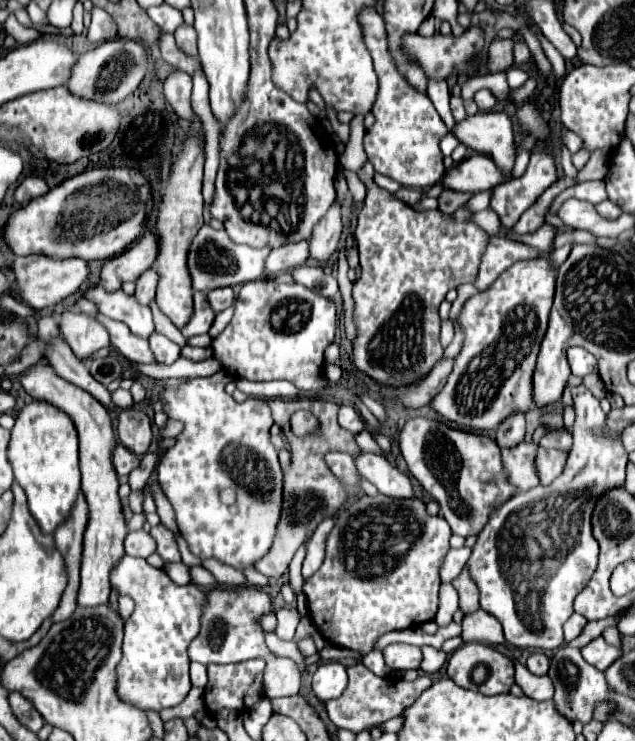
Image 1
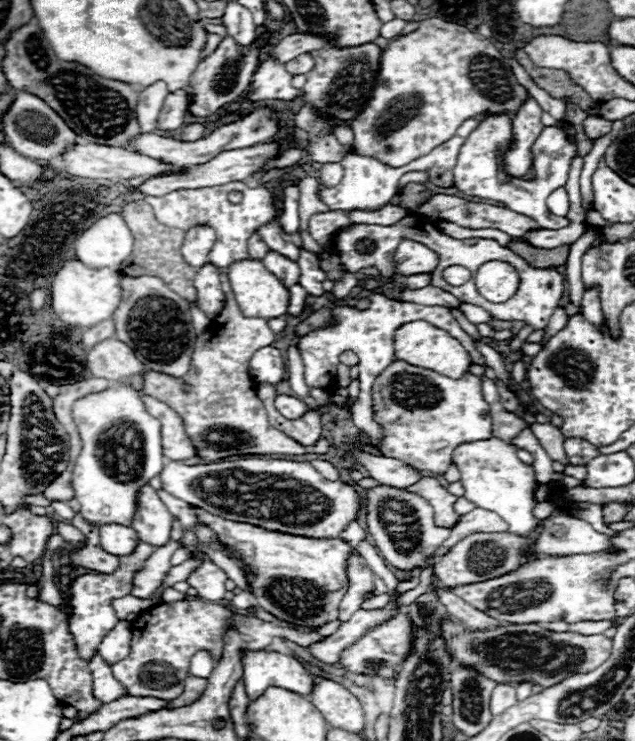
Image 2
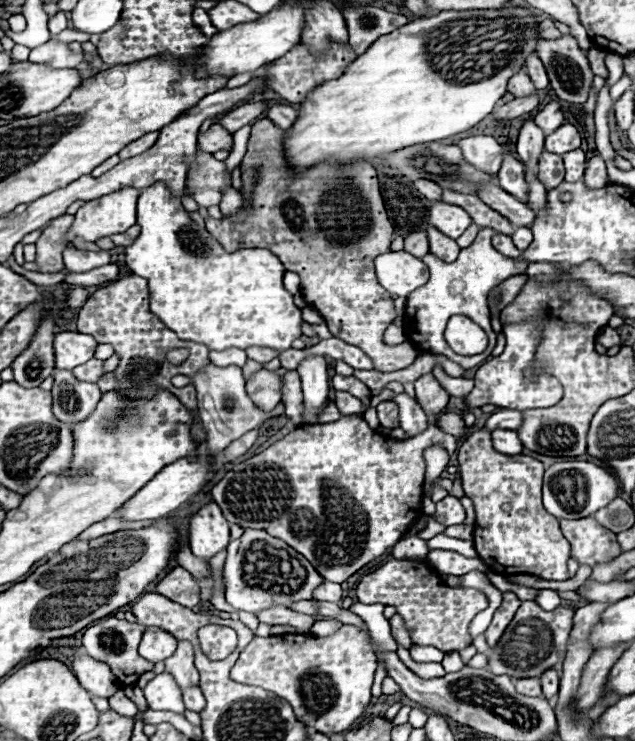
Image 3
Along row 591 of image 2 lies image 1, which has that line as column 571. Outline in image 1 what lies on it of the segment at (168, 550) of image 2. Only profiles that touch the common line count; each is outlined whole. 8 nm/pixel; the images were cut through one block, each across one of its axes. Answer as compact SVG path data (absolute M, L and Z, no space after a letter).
M562 128L562 130L560 130L560 142L558 142L558 146L548 144L548 146L544 146L544 148L536 148L536 150L532 152L532 156L530 156L530 164L528 164L526 172L524 172L520 178L514 178L514 180L510 180L510 182L504 182L504 184L492 188L492 198L490 198L492 210L500 216L500 222L506 224L506 228L512 228L512 226L518 222L518 218L522 216L522 212L526 212L526 210L536 202L536 198L538 198L548 186L552 186L552 184L558 180L556 154L558 154L558 150L562 150L564 146L570 150L570 154L576 154L576 152L582 148L582 140L580 140L580 136L576 136L574 132Z

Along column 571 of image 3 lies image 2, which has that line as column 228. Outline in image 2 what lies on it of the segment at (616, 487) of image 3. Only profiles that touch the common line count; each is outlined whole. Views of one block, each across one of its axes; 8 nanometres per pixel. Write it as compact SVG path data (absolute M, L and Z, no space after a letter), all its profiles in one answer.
M246 458L236 462L186 466L172 460L164 464L160 480L168 494L194 508L202 508L226 520L248 522L266 530L296 536L338 538L342 528L350 520L356 520L358 514L358 494L354 488L340 480L326 480L310 466L310 462Z

